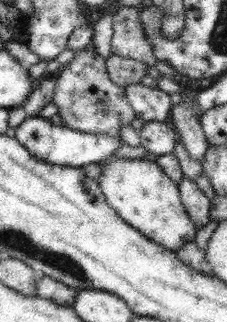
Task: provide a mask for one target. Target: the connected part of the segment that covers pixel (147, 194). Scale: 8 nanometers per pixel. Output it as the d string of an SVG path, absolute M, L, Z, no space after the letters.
M110 156L101 167L99 183L107 197L107 204L132 228L172 252L194 241L195 224L179 200L178 184L172 182L155 161Z

